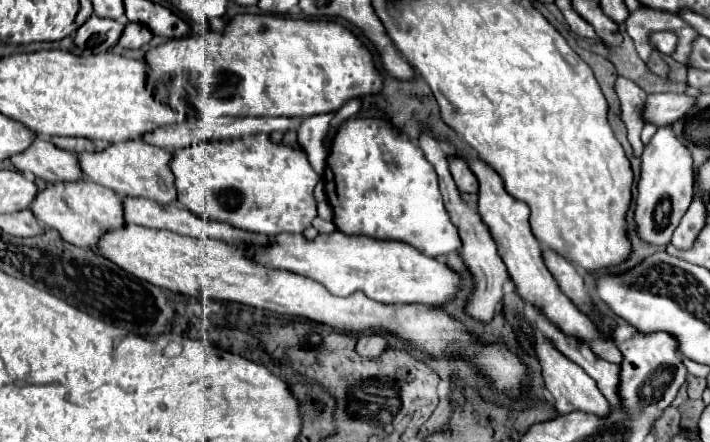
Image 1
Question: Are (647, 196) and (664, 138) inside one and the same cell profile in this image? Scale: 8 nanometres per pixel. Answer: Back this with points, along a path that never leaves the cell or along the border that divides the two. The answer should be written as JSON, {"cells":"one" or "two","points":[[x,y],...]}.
{"cells":"one","points":[[647,194]]}

